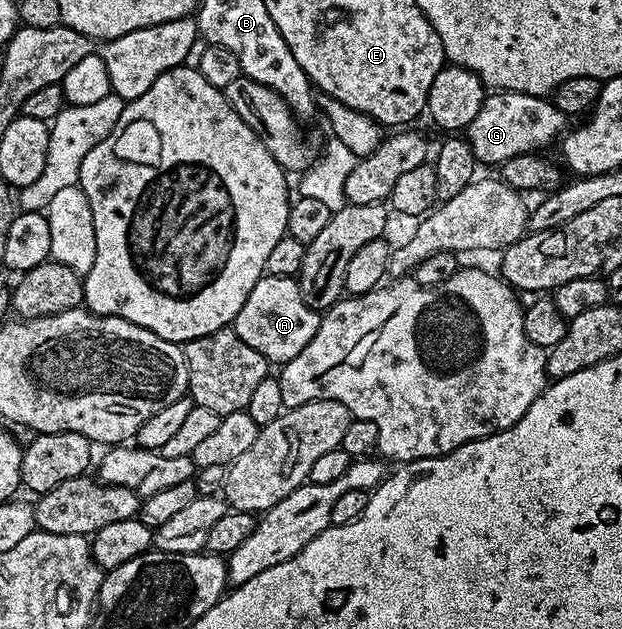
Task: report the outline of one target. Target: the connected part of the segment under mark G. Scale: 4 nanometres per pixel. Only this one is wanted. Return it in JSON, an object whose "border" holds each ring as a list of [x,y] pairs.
{"border":[[[493,90],[486,95],[479,114],[471,118],[467,141],[478,165],[500,166],[517,155],[540,153],[548,144],[556,145],[566,131],[567,117],[557,109],[552,99],[522,92]]]}

